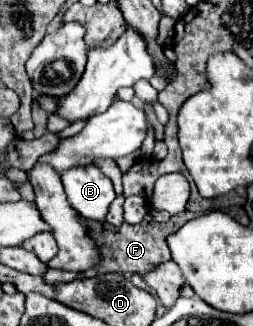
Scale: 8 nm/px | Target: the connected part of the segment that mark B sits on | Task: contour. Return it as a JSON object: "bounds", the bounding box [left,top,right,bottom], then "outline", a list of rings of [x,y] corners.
{"bounds":[62,165,114,221],"outline":[[[78,165],[62,173],[62,183],[70,205],[78,215],[94,221],[104,221],[110,203],[114,201],[112,181],[96,165]]]}

